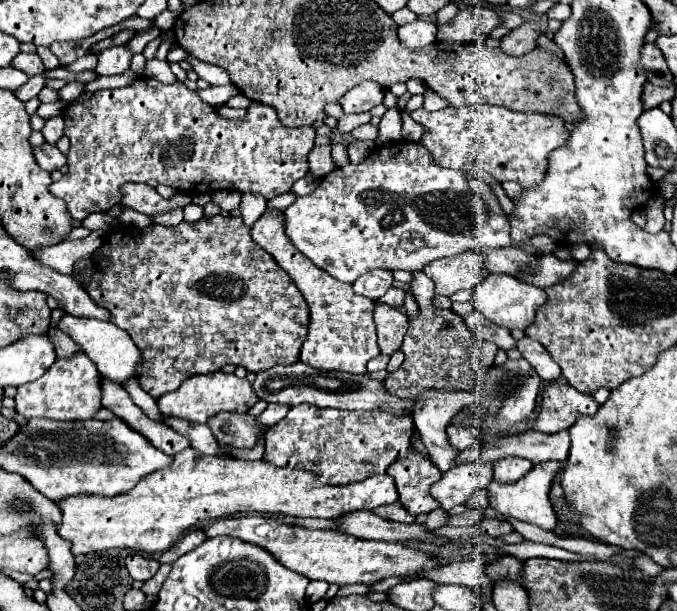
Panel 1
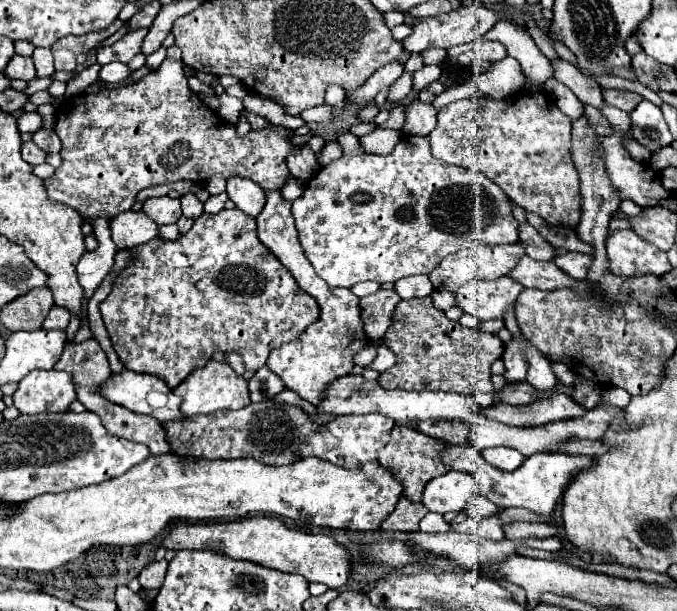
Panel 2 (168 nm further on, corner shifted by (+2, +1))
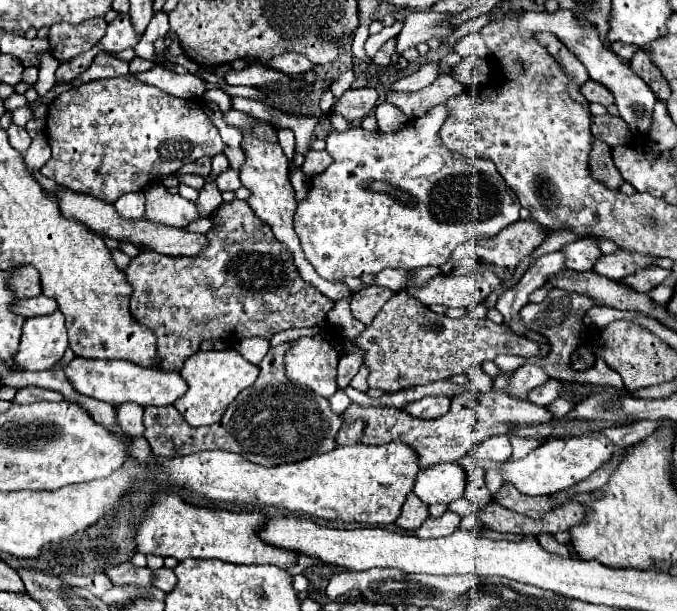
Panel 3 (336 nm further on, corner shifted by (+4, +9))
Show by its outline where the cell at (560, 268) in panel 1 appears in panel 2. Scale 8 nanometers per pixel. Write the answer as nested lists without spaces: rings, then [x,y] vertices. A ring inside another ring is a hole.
[[[566,253],[566,255],[554,257],[554,263],[556,263],[558,269],[562,269],[572,279],[584,279],[586,277],[586,271],[588,271],[588,267],[592,263],[592,255]]]

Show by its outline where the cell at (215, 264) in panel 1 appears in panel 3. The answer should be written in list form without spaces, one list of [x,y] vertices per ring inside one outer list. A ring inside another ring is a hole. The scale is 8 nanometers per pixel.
[[[236,199],[232,203],[222,203],[214,211],[212,221],[218,229],[206,233],[210,245],[206,251],[200,251],[200,255],[168,259],[166,255],[156,255],[154,251],[142,251],[126,269],[128,283],[134,289],[130,297],[130,311],[140,323],[154,331],[158,339],[158,355],[162,359],[160,369],[182,369],[184,361],[200,349],[202,339],[218,337],[228,341],[234,333],[236,341],[242,340],[242,337],[270,339],[274,333],[290,327],[322,325],[326,313],[334,307],[332,299],[322,295],[298,275],[288,247],[280,243],[272,229],[252,213],[246,201]]]

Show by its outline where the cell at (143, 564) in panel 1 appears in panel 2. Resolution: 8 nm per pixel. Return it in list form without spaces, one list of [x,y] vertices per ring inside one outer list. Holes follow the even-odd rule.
[[[154,561],[154,563],[148,563],[142,573],[138,575],[138,581],[144,589],[158,589],[162,585],[162,579],[166,575],[166,569],[168,569],[168,561]]]

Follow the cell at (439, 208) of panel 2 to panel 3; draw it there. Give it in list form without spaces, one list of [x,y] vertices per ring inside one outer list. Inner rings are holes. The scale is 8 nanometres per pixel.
[[[440,103],[396,133],[372,133],[356,127],[348,131],[332,131],[328,135],[326,151],[332,155],[334,163],[328,171],[312,179],[310,191],[306,199],[298,203],[294,215],[294,229],[300,237],[304,255],[320,277],[342,281],[344,277],[360,277],[364,273],[376,275],[386,267],[440,267],[458,245],[474,239],[492,239],[504,227],[520,219],[520,203],[490,159],[468,157],[466,163],[462,155],[452,153],[442,145],[440,127],[448,115],[448,107]],[[426,157],[434,159],[428,169],[424,169],[422,163]]]

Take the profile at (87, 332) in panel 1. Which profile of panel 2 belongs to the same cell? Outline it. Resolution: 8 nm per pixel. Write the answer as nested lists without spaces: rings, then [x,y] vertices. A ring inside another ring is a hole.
[[[52,307],[46,321],[44,321],[44,327],[46,329],[66,329],[68,327],[68,321],[70,321],[70,313],[64,309],[64,307]]]

